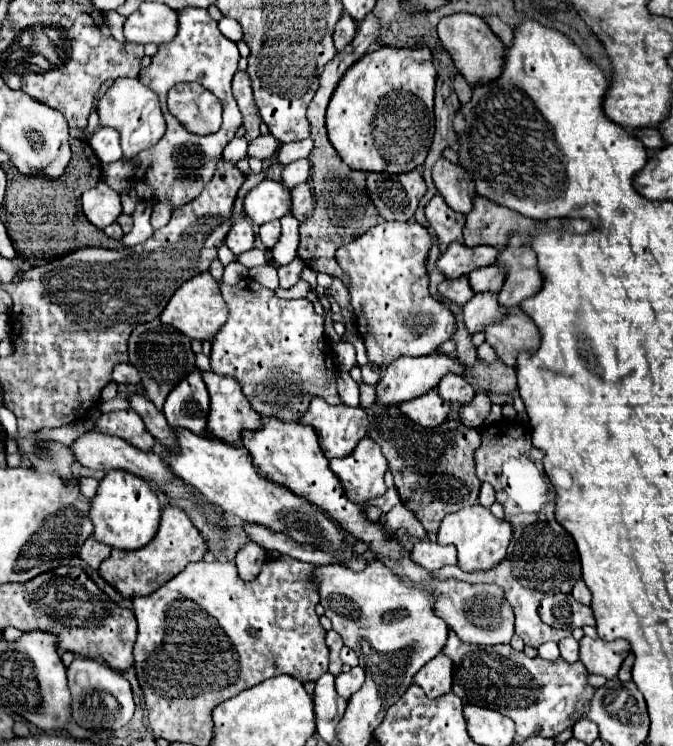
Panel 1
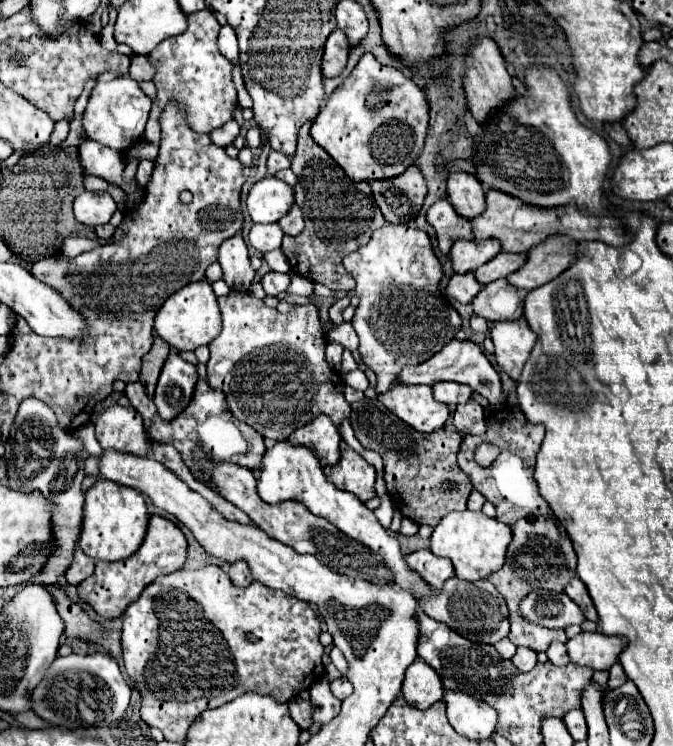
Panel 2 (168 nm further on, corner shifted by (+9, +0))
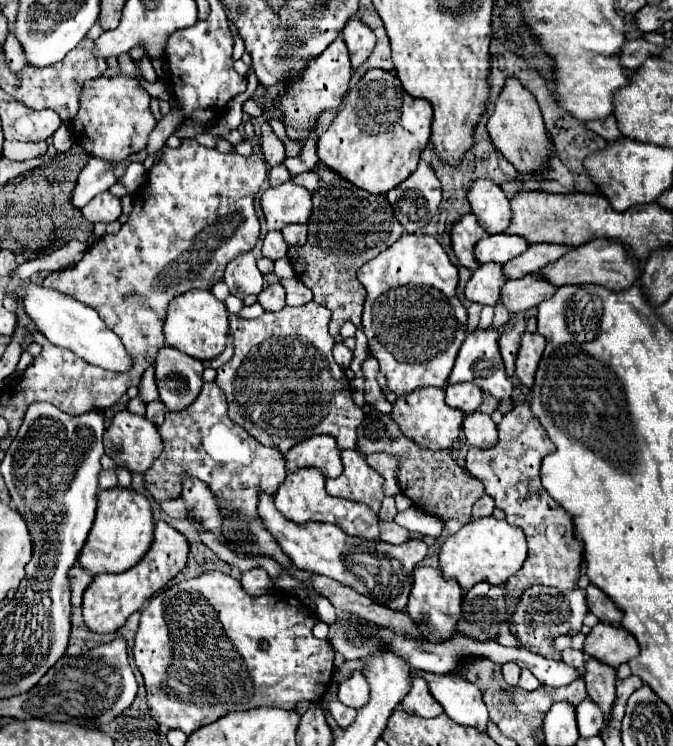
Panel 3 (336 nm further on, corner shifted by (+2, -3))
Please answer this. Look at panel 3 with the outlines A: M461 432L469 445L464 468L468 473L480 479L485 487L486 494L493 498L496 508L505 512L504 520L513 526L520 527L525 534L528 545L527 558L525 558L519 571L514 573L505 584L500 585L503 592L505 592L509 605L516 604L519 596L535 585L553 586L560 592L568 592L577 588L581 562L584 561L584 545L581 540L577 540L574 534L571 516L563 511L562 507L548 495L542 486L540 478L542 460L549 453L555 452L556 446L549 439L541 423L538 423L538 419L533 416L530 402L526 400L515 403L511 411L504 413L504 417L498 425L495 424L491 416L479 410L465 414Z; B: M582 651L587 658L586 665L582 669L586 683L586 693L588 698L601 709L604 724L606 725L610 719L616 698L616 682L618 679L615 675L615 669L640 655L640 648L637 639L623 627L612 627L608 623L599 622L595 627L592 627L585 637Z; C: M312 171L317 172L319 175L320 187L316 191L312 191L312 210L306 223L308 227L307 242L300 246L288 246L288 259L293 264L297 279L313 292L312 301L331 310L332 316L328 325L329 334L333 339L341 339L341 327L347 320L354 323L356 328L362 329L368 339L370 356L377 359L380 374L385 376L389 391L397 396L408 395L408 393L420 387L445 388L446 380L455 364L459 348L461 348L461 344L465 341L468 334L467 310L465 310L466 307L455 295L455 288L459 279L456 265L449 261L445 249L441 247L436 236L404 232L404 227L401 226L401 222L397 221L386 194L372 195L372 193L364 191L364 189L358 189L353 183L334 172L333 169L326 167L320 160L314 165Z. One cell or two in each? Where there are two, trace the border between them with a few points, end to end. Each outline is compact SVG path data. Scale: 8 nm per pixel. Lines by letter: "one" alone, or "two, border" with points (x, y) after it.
A: two, border (497, 425), (495, 444), (485, 448), (469, 446)
B: two, border (587, 659), (592, 657), (615, 668)
C: two, border (404, 232), (395, 242), (367, 260), (356, 271), (355, 276), (365, 290), (361, 328)

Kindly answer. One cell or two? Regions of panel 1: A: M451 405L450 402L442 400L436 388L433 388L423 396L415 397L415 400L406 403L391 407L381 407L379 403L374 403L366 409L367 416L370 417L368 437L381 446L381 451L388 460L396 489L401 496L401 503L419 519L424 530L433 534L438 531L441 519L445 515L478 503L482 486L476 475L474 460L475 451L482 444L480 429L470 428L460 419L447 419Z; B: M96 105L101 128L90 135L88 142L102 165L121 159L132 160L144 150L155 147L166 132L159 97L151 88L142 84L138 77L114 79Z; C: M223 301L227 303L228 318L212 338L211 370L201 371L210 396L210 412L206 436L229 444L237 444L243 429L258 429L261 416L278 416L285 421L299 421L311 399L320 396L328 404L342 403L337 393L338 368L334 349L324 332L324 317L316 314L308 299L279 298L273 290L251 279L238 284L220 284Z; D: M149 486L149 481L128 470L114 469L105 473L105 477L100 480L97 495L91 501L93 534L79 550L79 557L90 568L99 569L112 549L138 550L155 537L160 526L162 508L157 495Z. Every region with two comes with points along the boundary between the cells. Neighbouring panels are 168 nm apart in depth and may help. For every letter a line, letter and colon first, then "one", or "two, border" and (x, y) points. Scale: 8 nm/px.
A: two, border (398, 405), (398, 409), (401, 412), (424, 427), (435, 427), (446, 419)
B: two, border (101, 127), (111, 126), (118, 132), (122, 158)
C: two, border (211, 370), (222, 375), (232, 376), (240, 385), (242, 393), (250, 405), (261, 415)
D: two, border (91, 535), (102, 541), (112, 548)

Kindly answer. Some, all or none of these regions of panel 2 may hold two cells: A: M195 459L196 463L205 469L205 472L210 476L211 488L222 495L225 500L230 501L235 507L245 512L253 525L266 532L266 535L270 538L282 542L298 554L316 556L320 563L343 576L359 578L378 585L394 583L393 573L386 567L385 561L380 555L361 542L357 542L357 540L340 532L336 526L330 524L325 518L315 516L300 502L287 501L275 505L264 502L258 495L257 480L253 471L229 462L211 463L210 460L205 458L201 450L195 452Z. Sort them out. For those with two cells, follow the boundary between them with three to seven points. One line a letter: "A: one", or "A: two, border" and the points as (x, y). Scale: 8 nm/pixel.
A: one

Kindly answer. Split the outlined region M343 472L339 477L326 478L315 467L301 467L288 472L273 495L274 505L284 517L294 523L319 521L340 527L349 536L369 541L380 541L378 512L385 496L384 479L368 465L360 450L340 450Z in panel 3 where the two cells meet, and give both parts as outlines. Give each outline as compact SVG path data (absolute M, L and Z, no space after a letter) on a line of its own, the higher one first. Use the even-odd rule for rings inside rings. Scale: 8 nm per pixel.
M340 450L343 472L339 477L326 478L329 495L364 505L379 512L385 496L384 479L374 467L368 465L360 450Z
M301 467L288 472L285 481L281 482L273 495L274 505L284 517L294 523L319 521L331 523L340 527L349 536L359 537L369 541L380 541L380 520L378 512L364 503L333 497L327 493L326 477L315 467Z

